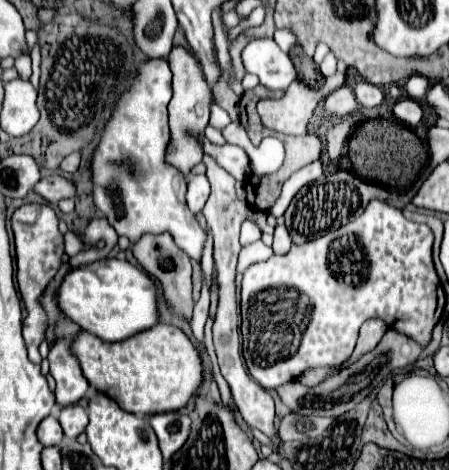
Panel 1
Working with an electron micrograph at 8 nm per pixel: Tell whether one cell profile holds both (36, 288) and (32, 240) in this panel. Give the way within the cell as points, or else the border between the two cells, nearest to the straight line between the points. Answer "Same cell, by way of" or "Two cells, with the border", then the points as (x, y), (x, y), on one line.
Same cell, by way of (35, 264)

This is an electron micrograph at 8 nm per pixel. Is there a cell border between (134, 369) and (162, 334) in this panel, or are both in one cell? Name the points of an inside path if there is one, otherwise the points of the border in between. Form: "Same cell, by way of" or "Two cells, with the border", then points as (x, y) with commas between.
Same cell, by way of (142, 348)

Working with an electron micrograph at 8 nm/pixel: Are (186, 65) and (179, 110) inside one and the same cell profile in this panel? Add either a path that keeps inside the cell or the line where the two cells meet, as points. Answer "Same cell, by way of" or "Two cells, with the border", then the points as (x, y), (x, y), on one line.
Same cell, by way of (192, 87)

